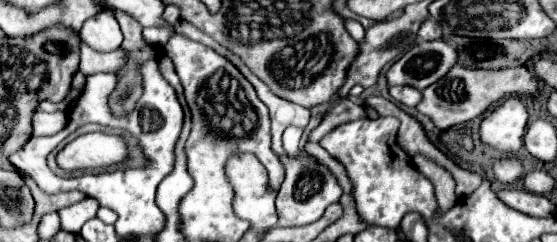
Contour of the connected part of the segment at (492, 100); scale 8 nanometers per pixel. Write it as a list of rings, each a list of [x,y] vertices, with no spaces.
[[[454,66],[448,70],[448,74],[434,82],[430,88],[422,90],[422,100],[416,106],[418,112],[426,114],[436,128],[448,130],[450,126],[462,124],[466,120],[472,120],[480,116],[488,106],[500,102],[502,98],[510,94],[538,94],[538,84],[534,80],[534,74],[526,68],[502,68],[502,70],[468,70],[462,66]]]

